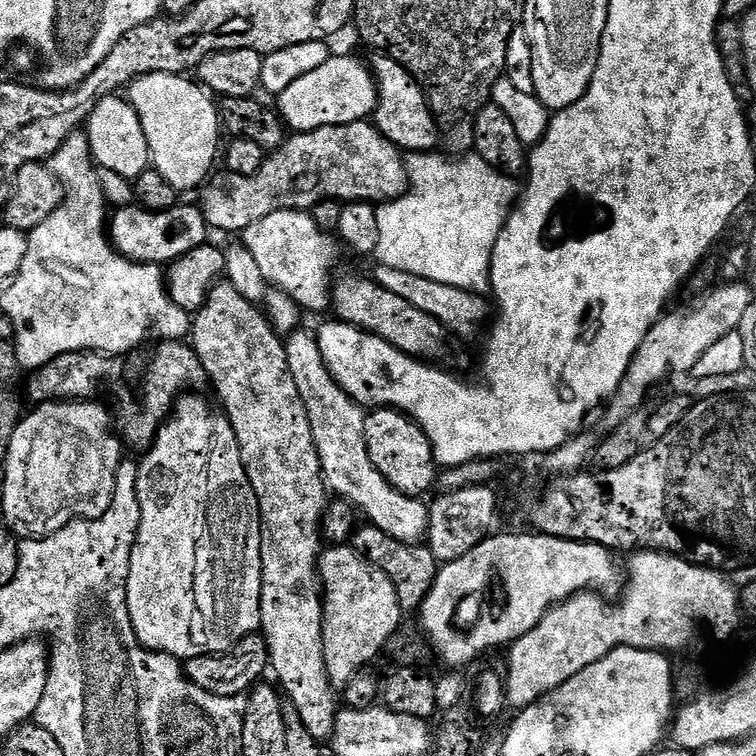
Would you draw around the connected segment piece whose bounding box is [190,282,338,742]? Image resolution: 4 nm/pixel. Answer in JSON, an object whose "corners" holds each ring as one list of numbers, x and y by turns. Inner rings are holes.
{"corners":[[218,282,208,292,206,302,194,313,194,319,190,324,190,343,196,352,196,357,202,362,205,377,216,387,216,396,220,399,223,415,228,417,230,426,238,438,238,450,242,454,242,462,246,474,250,478,250,486,254,486,254,494,258,498,260,507,260,525,262,526,262,594,260,595,260,632,268,647,268,662,271,671,276,671,282,685,283,695,287,703,294,705,306,730,314,734,314,738,321,742,331,741,334,722,338,711,338,692,333,688,328,671,326,670,326,654,324,653,324,584,320,581,320,554,322,551,322,521,324,510,330,503,330,492,324,483,321,471,320,454,314,444,314,434,310,430,310,418,306,414,306,406,302,402,302,394,298,392,298,386,294,384,294,378,288,369,288,355,284,349,284,340,273,330,268,322,268,317,257,305,242,298,238,290,227,282]]}

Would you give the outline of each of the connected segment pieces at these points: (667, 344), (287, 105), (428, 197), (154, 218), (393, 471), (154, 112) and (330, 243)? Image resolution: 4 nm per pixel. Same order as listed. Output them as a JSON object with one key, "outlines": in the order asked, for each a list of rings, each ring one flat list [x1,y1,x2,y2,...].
{"outlines":[[[744,282,721,283,721,288,706,293,700,304,694,305,693,308,684,308,681,312,669,311,656,321,646,334,642,346,638,346,618,390,607,405,609,429,618,427,632,412,643,409,644,399,655,384,662,383,671,372,688,372,691,368,695,369,702,354,706,354,706,350,710,350,714,342,739,329,742,317,746,315,746,306,750,306,754,298,754,292,740,283]],[[329,55,318,70,302,74,298,82,278,93,278,111,281,120,293,133,318,130,322,126,353,124,368,120,376,110,376,77,371,67,352,56]],[[414,152,407,157,406,167,408,170,408,190,397,198,381,203,376,209,378,214,378,246,374,253,375,259,380,259,379,263,386,268,402,270,408,274,430,278,430,282,442,282,442,286,458,286,467,292,484,294,489,291,492,278,492,255,498,242,498,236,502,234,504,224,512,212,518,200,518,188,512,185,513,177,487,164,485,160,479,158,449,158,447,155,436,156,427,152]],[[177,202,170,210,152,212,139,206,117,207,110,216,110,239,113,248,135,264,167,266,173,260,190,254,198,246,209,243,210,229,204,211,195,203]],[[378,408,369,411,364,417,366,426,366,446,374,466,382,475,407,496,423,497,438,480,436,454,432,443,419,424,410,416,395,408]],[[150,74,139,76,126,89,126,99,137,112,146,142,149,144,151,167,155,168,158,174,162,174,162,178,166,178,166,182,170,182,170,186,174,186,180,194,184,194,187,188,199,189,207,181,213,171,212,163,215,160,217,163,218,153,222,148,222,117,217,101,195,79,188,79,192,78,184,74]],[[278,210,266,214,266,218,244,228,242,242,254,254,254,262,258,262,273,289,284,292,305,313,329,311,334,283,332,271,341,245,335,235,323,232,316,225,311,211]]]}

